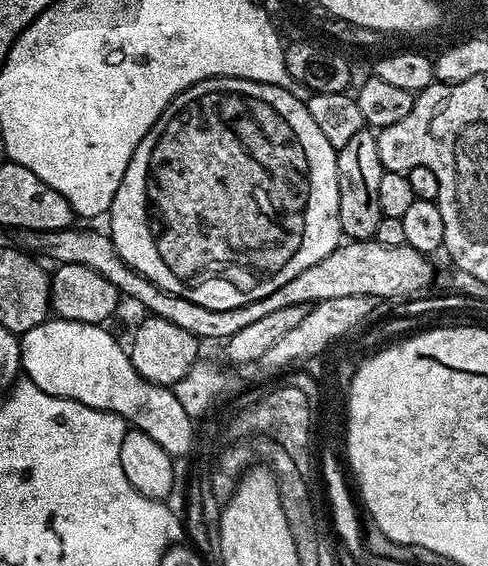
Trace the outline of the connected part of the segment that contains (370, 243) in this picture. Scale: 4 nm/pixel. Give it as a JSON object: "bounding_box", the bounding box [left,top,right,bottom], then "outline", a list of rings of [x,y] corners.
{"bounding_box":[23,225,432,341],"outline":[[[73,225],[57,231],[29,231],[23,236],[25,243],[23,243],[23,246],[29,252],[39,253],[45,260],[53,259],[53,264],[73,263],[74,265],[86,265],[86,269],[94,269],[96,273],[102,273],[102,277],[106,277],[108,281],[120,290],[120,294],[125,300],[133,299],[134,302],[141,303],[148,310],[145,312],[149,316],[157,315],[166,321],[171,321],[174,325],[181,326],[182,329],[186,329],[188,333],[196,336],[201,341],[207,341],[207,339],[226,341],[230,337],[234,337],[234,333],[238,333],[238,329],[246,329],[246,325],[251,325],[253,321],[259,321],[261,317],[266,317],[279,309],[289,308],[290,305],[304,303],[315,305],[326,300],[350,296],[366,296],[376,301],[379,301],[379,299],[398,299],[412,294],[412,296],[415,296],[418,293],[416,291],[424,288],[432,279],[432,267],[429,263],[431,260],[408,244],[386,246],[378,244],[375,239],[351,240],[340,244],[339,247],[336,247],[335,250],[324,257],[322,261],[318,261],[317,265],[304,269],[293,280],[282,285],[281,289],[276,289],[274,293],[270,293],[258,301],[250,301],[246,305],[238,305],[234,309],[206,309],[202,305],[194,305],[194,301],[186,301],[186,297],[178,297],[174,293],[154,285],[154,281],[142,277],[142,273],[138,273],[133,267],[126,265],[126,261],[122,261],[122,257],[118,253],[118,249],[114,249],[114,241],[111,234],[104,232],[103,235],[100,231],[87,231],[86,228],[80,226],[84,225]]]}

